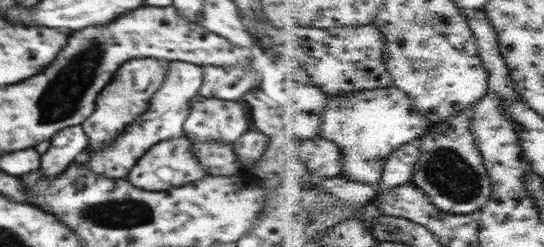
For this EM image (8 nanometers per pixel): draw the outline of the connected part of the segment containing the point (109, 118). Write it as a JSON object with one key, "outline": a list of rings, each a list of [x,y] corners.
{"outline":[[[133,58],[122,63],[110,81],[97,94],[93,113],[81,124],[90,139],[89,150],[98,150],[114,140],[130,123],[144,111],[148,111],[151,96],[166,78],[169,62],[155,58]]]}

